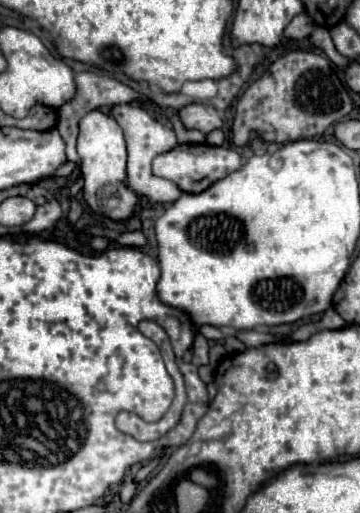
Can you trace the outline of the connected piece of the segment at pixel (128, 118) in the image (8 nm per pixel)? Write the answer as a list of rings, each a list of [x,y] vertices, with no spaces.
[[[119,104],[119,106],[113,106],[111,110],[111,116],[119,122],[119,126],[123,128],[123,134],[125,134],[125,142],[127,142],[127,180],[125,180],[125,186],[129,190],[133,190],[137,196],[145,196],[149,200],[149,204],[167,204],[167,202],[175,202],[179,196],[181,196],[181,190],[165,180],[165,178],[159,178],[151,172],[151,162],[155,156],[159,156],[161,152],[169,152],[173,150],[179,142],[177,142],[177,136],[175,136],[175,130],[157,122],[155,118],[151,118],[143,108],[135,106],[135,104]]]

